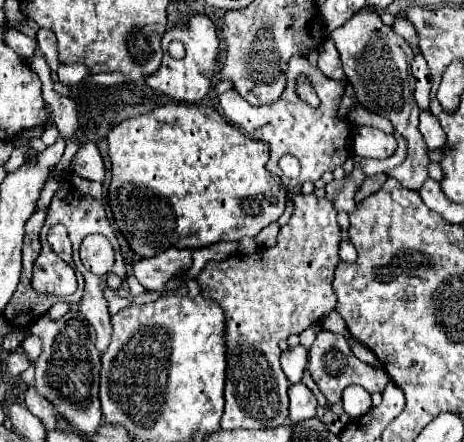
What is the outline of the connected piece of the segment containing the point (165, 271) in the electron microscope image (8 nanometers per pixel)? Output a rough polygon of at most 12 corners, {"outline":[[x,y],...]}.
{"outline":[[191,249],[139,259],[133,275],[147,291],[191,267]]}

